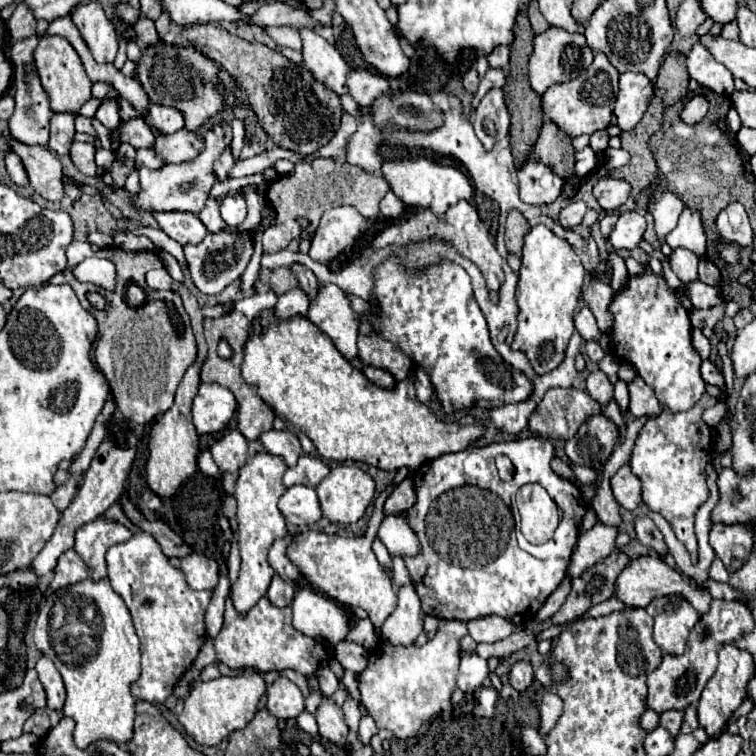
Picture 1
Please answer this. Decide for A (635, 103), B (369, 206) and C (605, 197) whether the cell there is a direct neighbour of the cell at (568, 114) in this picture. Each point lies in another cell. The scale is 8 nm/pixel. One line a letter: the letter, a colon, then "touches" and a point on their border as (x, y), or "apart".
A: touches (617, 94)
B: apart
C: apart

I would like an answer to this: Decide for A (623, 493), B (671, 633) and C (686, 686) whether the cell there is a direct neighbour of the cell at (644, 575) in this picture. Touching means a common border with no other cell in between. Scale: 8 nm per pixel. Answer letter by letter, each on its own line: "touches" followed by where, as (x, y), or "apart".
A: apart
B: touches (677, 595)
C: touches (710, 608)

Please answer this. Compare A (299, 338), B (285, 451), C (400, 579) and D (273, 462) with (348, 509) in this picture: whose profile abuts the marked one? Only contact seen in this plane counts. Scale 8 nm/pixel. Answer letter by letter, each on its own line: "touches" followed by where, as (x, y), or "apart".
A: touches (348, 461)
B: apart
C: apart
D: apart

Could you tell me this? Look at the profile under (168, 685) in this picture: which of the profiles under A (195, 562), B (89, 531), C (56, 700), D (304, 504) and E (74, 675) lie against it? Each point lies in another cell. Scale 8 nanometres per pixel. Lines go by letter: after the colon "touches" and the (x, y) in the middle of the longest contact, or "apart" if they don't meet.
A: touches (191, 586)
B: touches (107, 552)
C: apart
D: apart
E: touches (135, 633)

